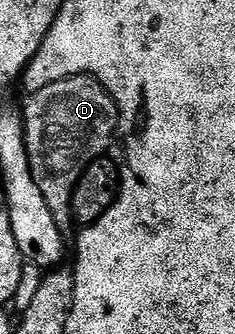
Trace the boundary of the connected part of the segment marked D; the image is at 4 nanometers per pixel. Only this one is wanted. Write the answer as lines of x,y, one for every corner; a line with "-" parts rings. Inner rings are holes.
70,76
58,80
53,82
53,86
45,86
45,90
30,93
26,99
27,105
22,105
21,111
29,170
57,226
67,234
73,228
73,190
87,164
108,155
117,136
119,108
105,86
91,76

